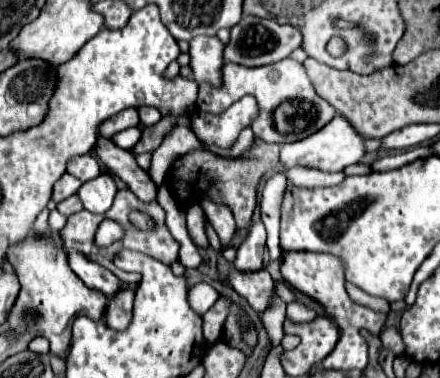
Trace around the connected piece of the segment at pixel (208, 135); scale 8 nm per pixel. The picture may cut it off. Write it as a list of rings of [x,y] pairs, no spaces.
[[[244,96],[242,100],[232,104],[224,114],[218,116],[194,112],[192,130],[200,140],[208,144],[216,144],[220,148],[228,148],[236,142],[240,128],[250,126],[256,114],[258,114],[256,100],[252,96]]]

